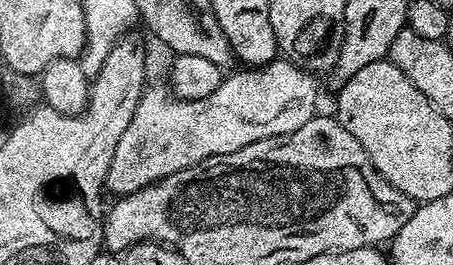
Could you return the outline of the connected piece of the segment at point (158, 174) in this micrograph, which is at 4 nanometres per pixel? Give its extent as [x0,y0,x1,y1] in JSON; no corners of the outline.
[105,57,318,197]

